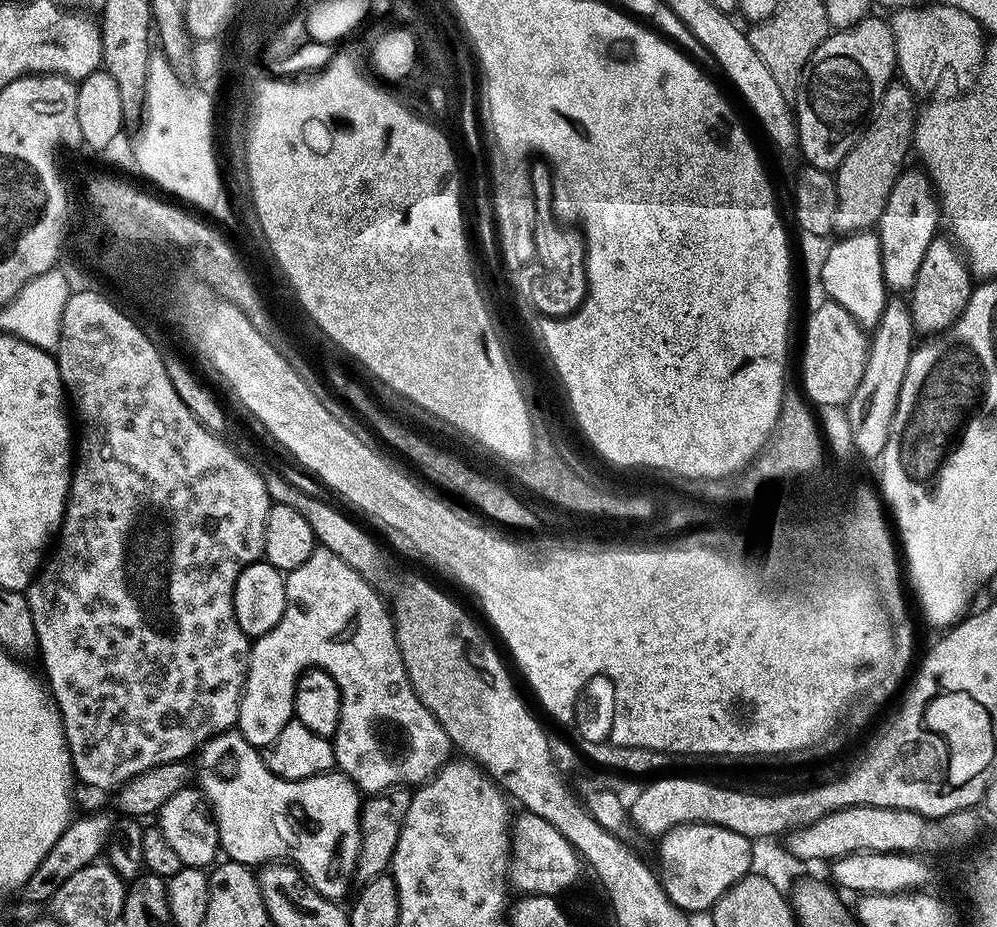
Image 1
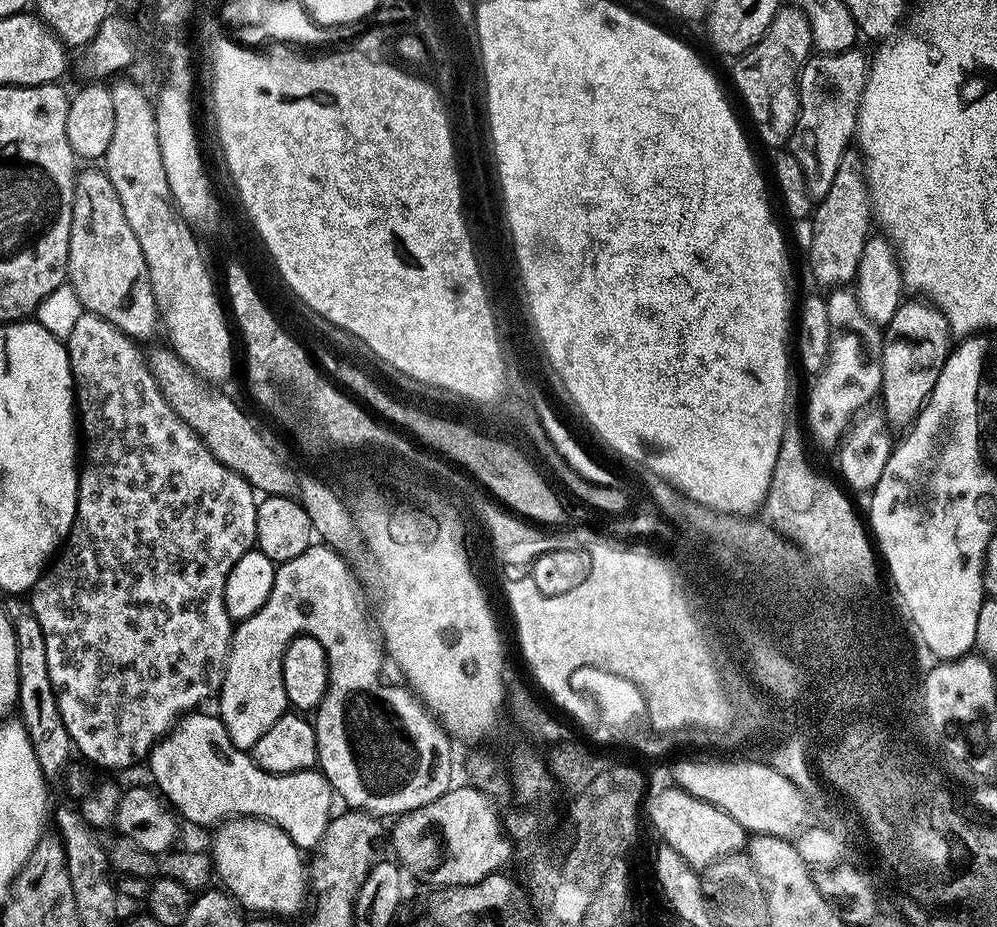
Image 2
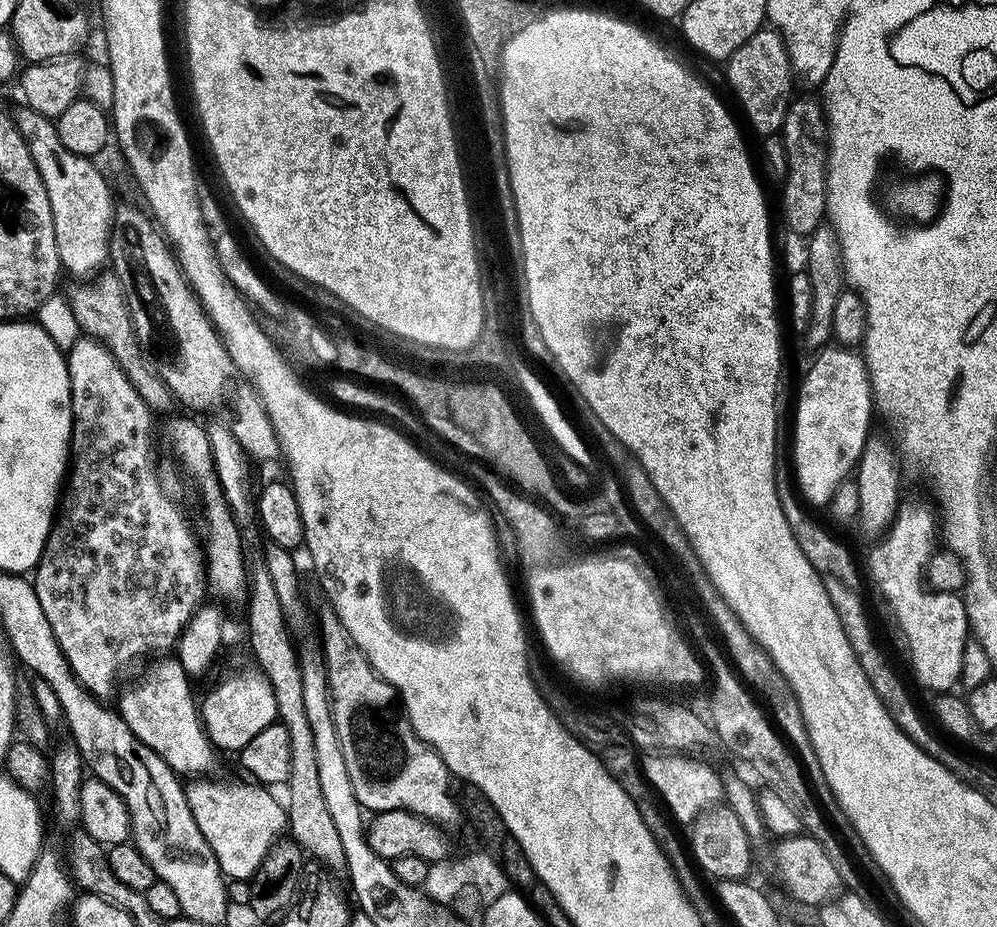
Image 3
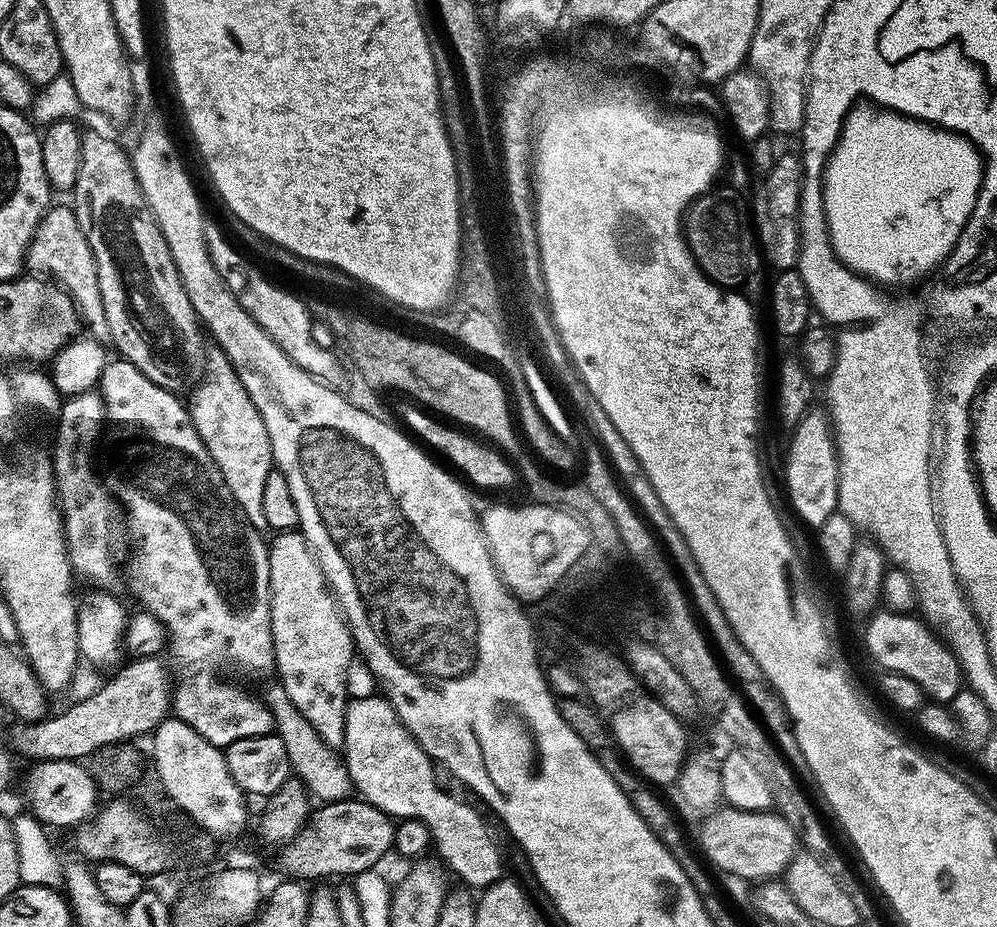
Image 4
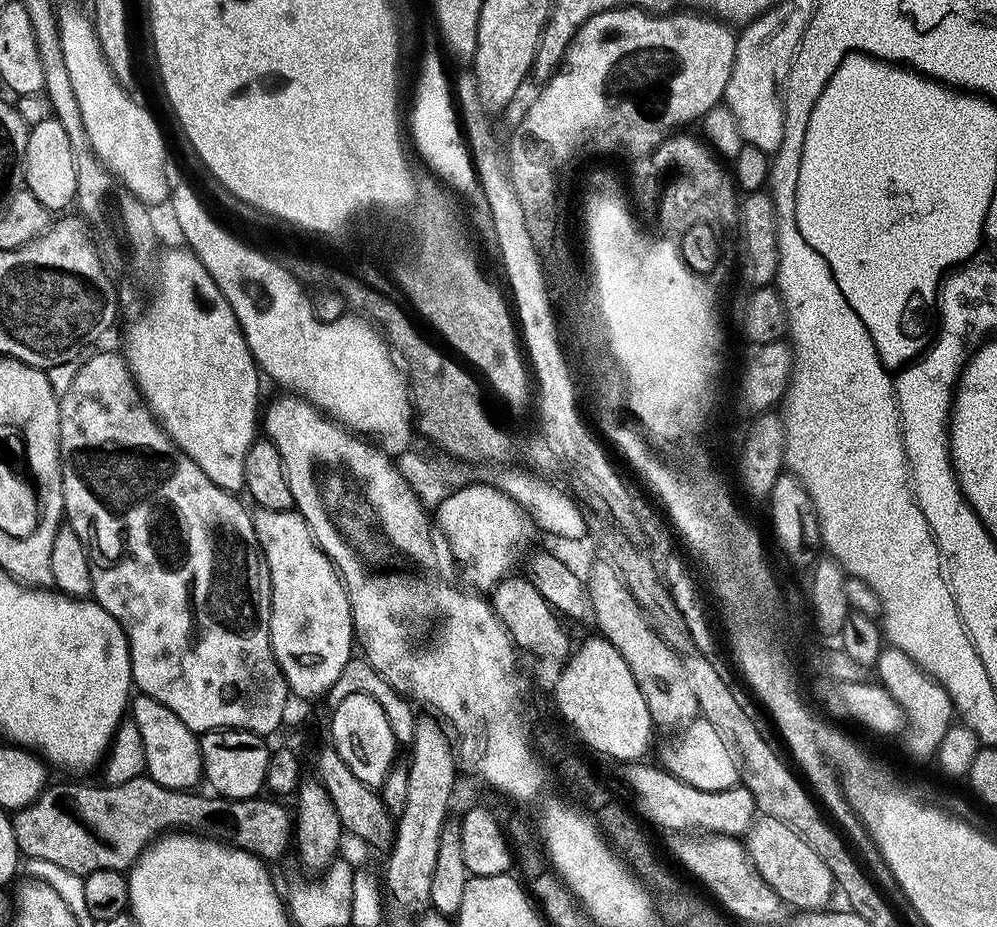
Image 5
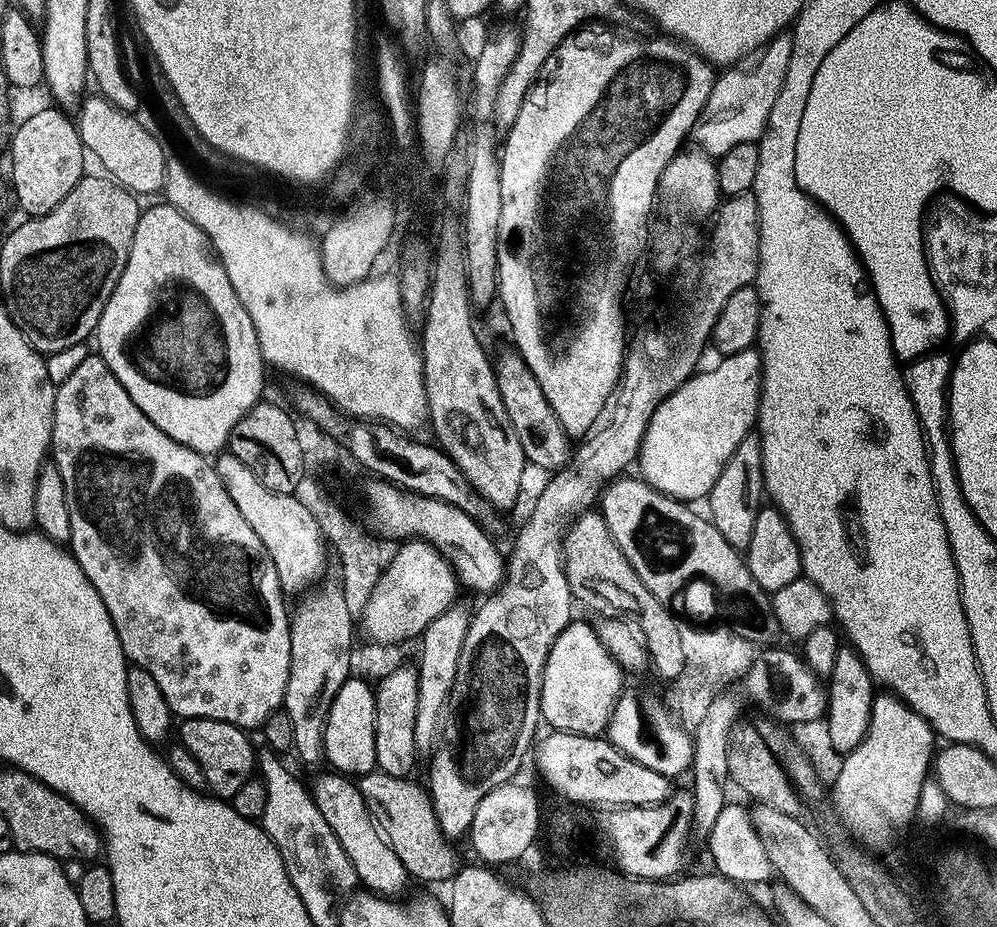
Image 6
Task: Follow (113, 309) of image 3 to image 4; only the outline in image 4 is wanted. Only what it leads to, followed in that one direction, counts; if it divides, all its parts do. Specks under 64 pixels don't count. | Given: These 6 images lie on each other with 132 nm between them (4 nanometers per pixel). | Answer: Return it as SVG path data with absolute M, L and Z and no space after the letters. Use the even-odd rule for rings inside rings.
M53 207L40 221L40 226L32 237L32 245L28 247L26 264L33 273L43 274L53 281L59 282L64 291L72 297L80 319L86 325L93 340L101 342L109 339L106 310L102 304L102 294L96 283L96 265L92 258L90 242L86 242L86 234L76 219L69 219L70 212L66 207ZM68 216L69 224L60 224ZM33 268L33 269L32 269ZM45 272L45 273L44 273ZM89 328L89 329L88 329Z

